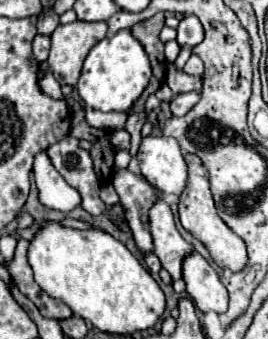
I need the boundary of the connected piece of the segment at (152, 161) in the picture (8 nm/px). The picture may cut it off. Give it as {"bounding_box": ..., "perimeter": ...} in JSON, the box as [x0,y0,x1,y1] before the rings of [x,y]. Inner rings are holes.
{"bounding_box":[138,135,186,195],"perimeter":[[[148,135],[138,149],[140,171],[150,185],[162,193],[180,195],[186,187],[186,163],[176,139]]]}

